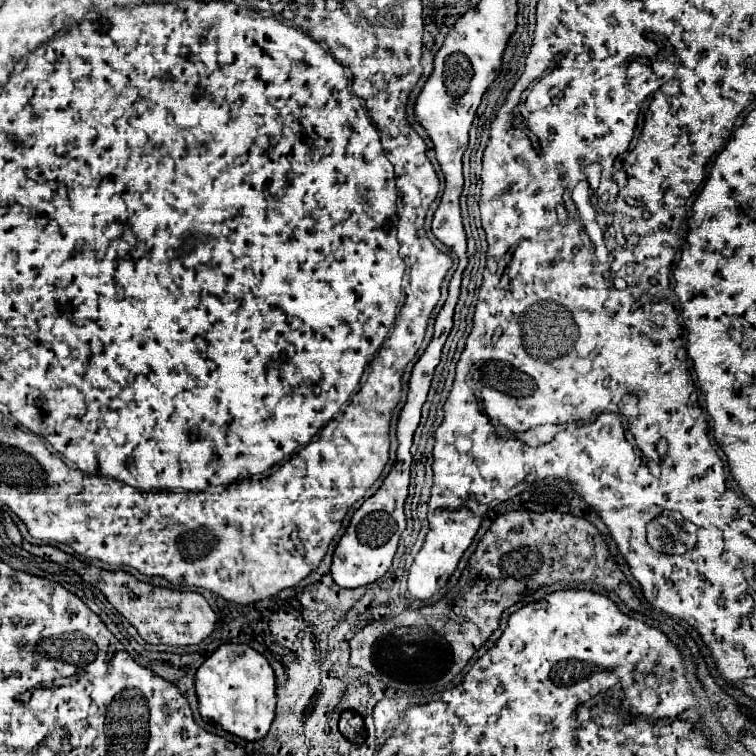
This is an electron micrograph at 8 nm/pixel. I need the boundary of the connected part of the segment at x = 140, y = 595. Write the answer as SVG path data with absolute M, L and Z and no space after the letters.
M41 546L41 548L45 548L45 552L43 552L45 558L65 564L73 572L77 572L81 578L85 578L87 582L93 582L105 594L105 598L129 620L129 624L137 628L137 632L141 634L141 638L147 644L191 646L191 644L199 644L201 640L205 640L215 628L217 616L211 610L211 606L207 604L207 600L197 592L179 592L179 590L169 590L169 588L157 588L157 586L139 582L129 572L101 570L97 566L77 560L71 554L61 552L59 548L53 548L53 546Z

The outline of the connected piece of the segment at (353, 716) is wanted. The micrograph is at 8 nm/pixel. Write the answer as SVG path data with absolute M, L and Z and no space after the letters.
M345 710L341 714L339 730L353 744L363 744L365 738L367 738L367 728L363 724L363 716L359 712L355 712L355 710Z

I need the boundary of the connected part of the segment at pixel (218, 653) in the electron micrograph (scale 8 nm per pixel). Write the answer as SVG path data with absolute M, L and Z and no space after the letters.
M247 644L219 646L197 670L195 688L199 698L199 712L205 722L215 722L225 732L245 740L261 740L275 718L275 672L261 656Z

